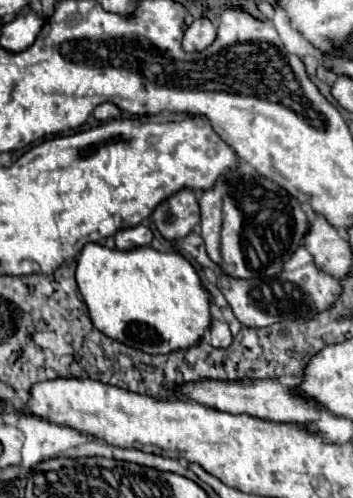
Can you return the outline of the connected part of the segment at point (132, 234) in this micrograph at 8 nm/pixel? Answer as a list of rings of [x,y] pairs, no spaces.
[[[140,224],[134,228],[118,230],[114,240],[116,240],[118,250],[130,250],[130,248],[138,248],[138,246],[148,246],[152,242],[152,232],[150,232],[150,228]]]

